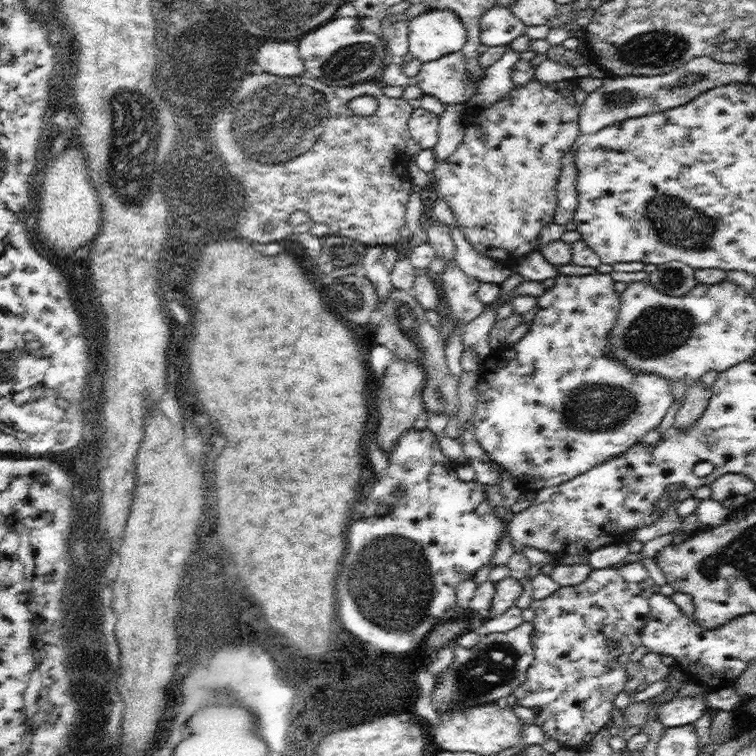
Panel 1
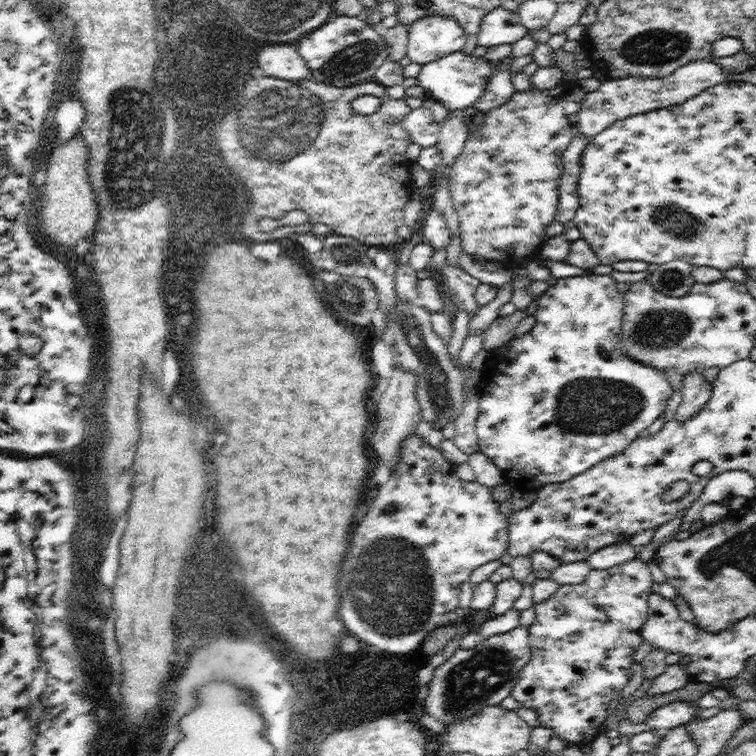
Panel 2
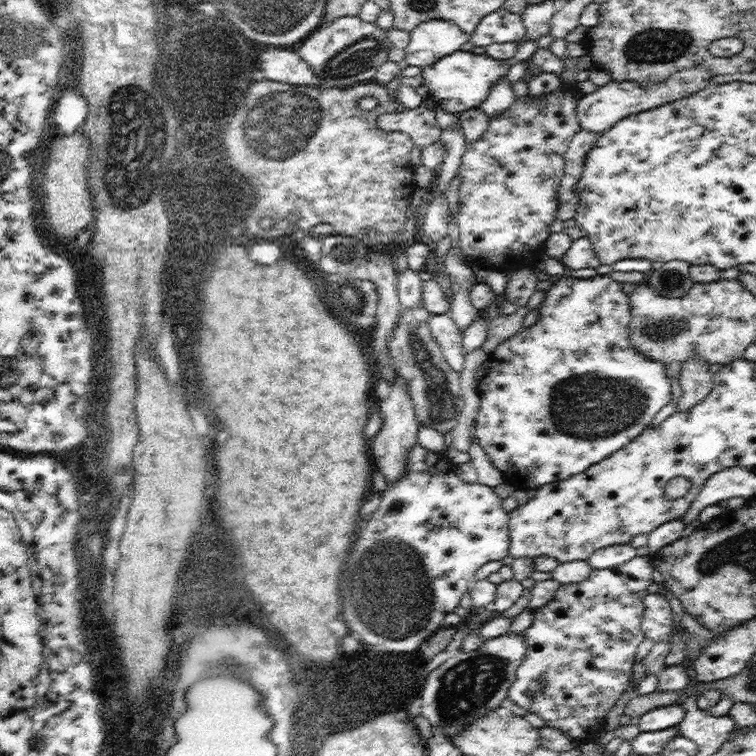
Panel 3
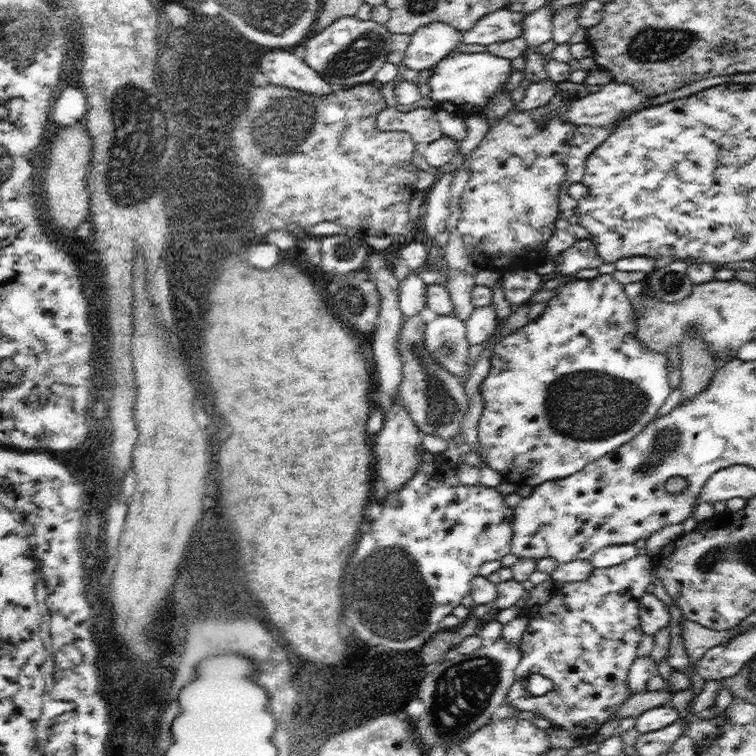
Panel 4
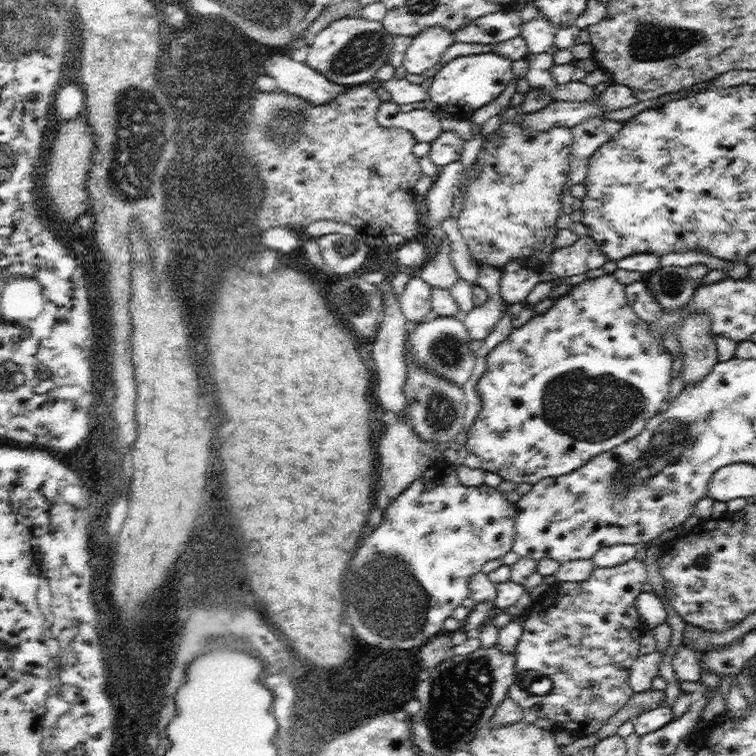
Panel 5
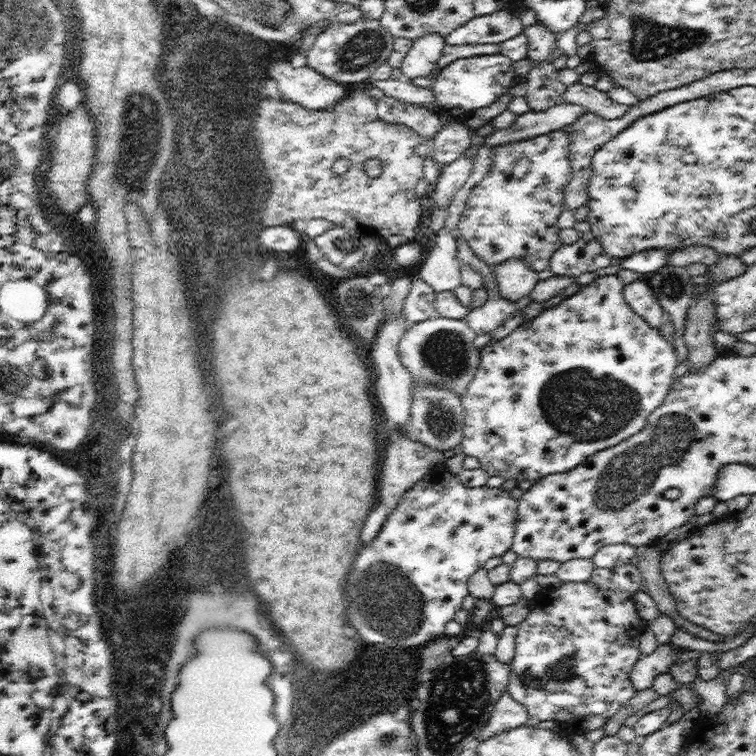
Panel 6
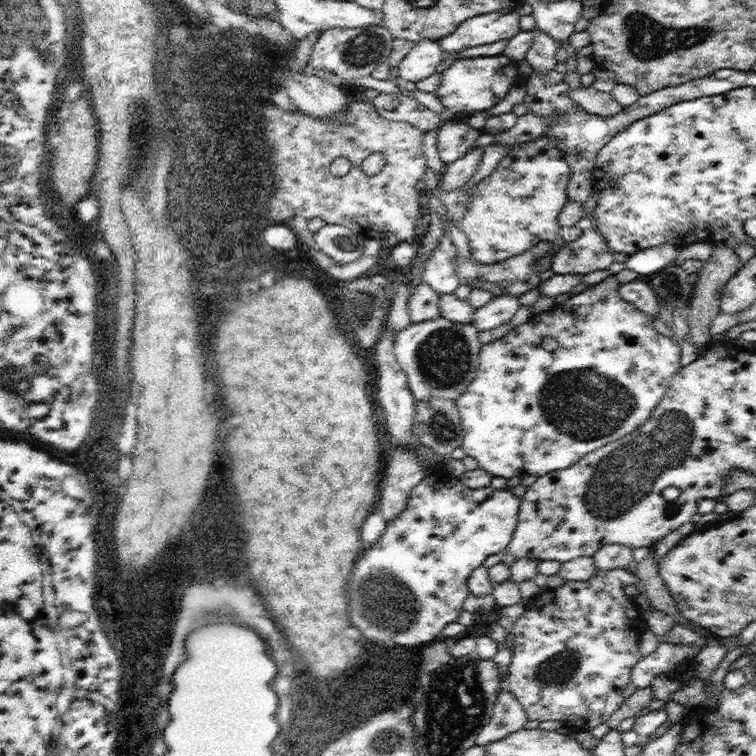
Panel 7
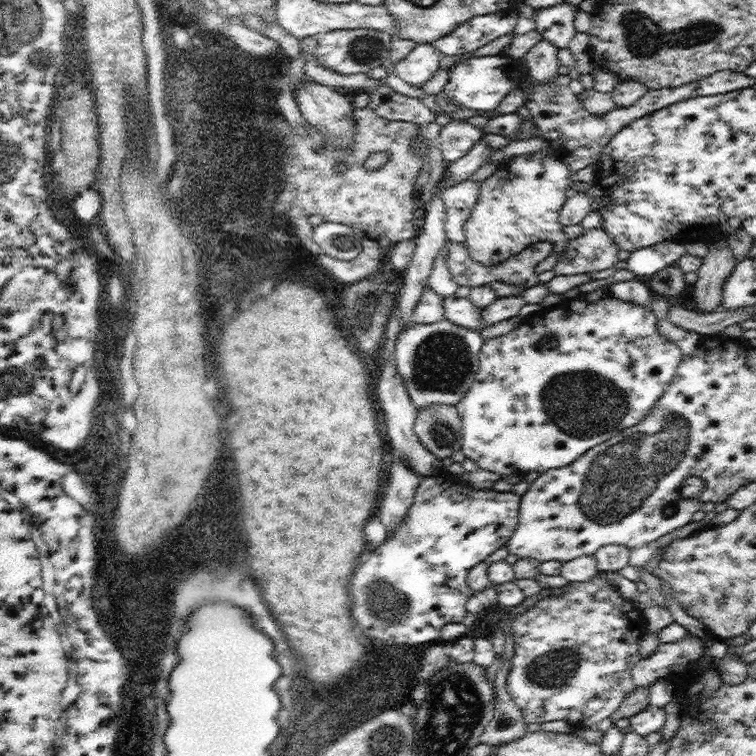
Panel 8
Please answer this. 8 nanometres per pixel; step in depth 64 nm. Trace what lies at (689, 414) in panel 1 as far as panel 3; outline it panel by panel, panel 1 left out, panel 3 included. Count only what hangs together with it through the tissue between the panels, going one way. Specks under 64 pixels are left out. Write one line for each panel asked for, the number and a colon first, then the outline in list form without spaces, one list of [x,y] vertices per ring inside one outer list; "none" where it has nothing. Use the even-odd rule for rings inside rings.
2: [[[689,372],[687,376],[683,376],[681,384],[681,404],[673,412],[673,420],[677,422],[691,420],[691,416],[695,416],[711,398],[713,388],[713,382],[707,382],[701,372]]]
3: [[[691,356],[681,364],[679,372],[679,386],[683,390],[681,398],[677,400],[677,412],[689,412],[695,408],[713,388],[713,374],[709,372],[709,362],[699,360],[699,356]]]

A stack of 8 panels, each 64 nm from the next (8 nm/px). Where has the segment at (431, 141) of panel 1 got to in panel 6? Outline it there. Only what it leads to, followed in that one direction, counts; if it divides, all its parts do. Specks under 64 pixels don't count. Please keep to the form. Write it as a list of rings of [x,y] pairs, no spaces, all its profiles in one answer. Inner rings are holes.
[[[387,96],[377,100],[377,116],[387,124],[403,124],[403,126],[415,130],[423,142],[435,138],[435,134],[443,126],[439,120],[439,112],[425,110],[425,108],[413,106],[409,102],[403,104],[403,102],[387,98]]]

